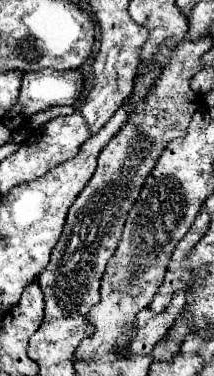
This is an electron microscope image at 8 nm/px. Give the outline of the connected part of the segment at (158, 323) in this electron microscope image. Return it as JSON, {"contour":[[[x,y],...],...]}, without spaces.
{"contour":[[[179,290],[175,292],[167,310],[163,310],[161,314],[143,308],[137,314],[137,332],[133,336],[133,346],[129,346],[129,354],[151,354],[155,344],[163,340],[163,336],[169,332],[173,320],[179,316],[183,306],[185,306],[185,292]]]}

